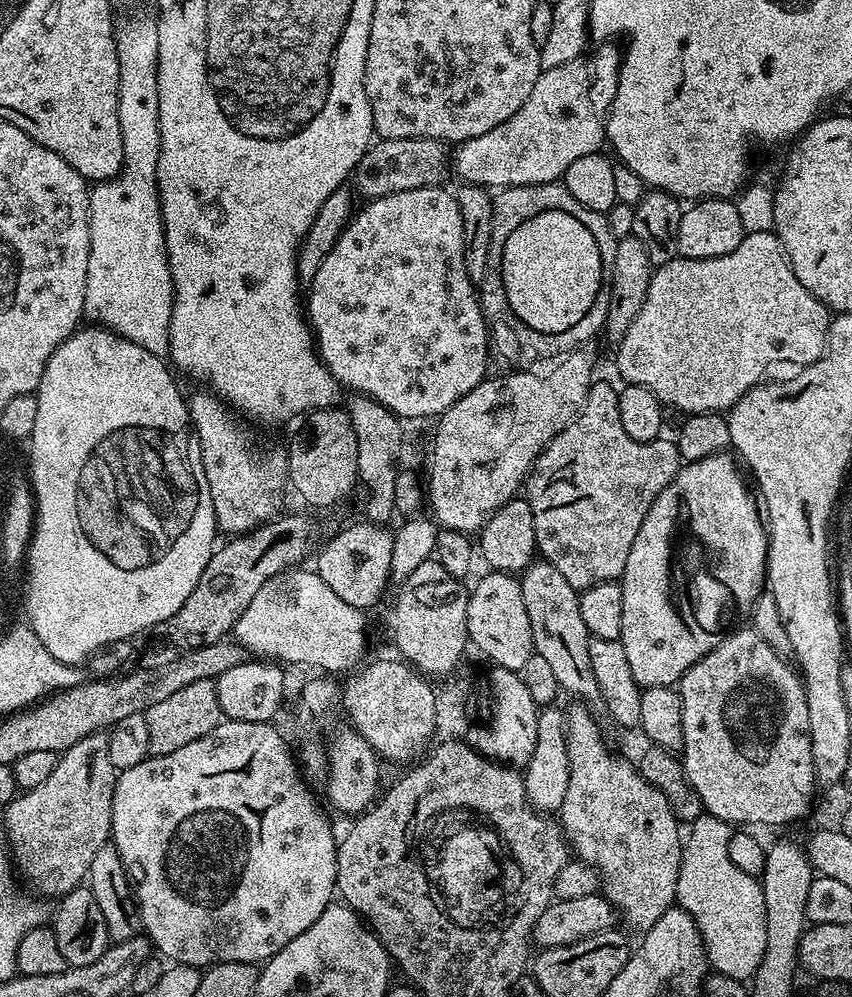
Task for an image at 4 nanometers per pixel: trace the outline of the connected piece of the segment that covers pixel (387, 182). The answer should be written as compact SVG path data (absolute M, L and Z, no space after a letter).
M377 139L369 148L368 153L360 159L354 173L356 180L355 191L361 192L364 198L375 198L378 196L389 196L402 190L418 190L419 188L434 188L445 183L448 172L450 176L450 148L443 140L381 140Z

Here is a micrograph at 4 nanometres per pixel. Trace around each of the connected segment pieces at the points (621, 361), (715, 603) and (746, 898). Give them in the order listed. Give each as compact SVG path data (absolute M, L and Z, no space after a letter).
M775 231L750 232L744 237L744 241L730 254L722 254L722 258L706 258L705 260L686 260L677 258L669 264L661 264L652 273L650 290L646 290L646 302L642 302L642 310L638 310L638 318L630 322L624 337L615 345L616 368L620 371L621 381L624 384L637 384L646 386L650 394L654 394L660 400L661 405L669 409L677 408L683 414L695 414L698 412L727 413L744 397L747 392L761 383L764 371L771 364L796 364L803 366L812 364L824 353L824 347L828 344L828 325L830 323L830 309L823 304L794 274L794 270L788 264L788 257L780 239L776 237Z
M727 451L707 456L701 460L687 461L681 467L679 474L670 482L670 486L666 486L666 490L662 490L662 494L658 494L654 506L650 506L650 510L642 522L642 530L638 530L638 538L634 538L634 542L630 546L630 558L626 558L624 574L618 581L622 590L622 634L619 642L622 650L626 652L626 662L630 664L630 674L634 674L634 682L639 684L641 689L667 688L679 682L686 674L686 670L690 670L690 666L694 666L694 662L702 659L714 646L718 646L720 640L724 639L729 631L728 623L731 622L732 615L747 617L751 613L753 602L758 599L765 587L768 566L768 533L765 521L762 519L761 509L758 507L757 497L746 476L746 481L744 481L743 475L745 476L745 473L742 471L741 465Z
M701 814L689 828L692 829L687 829L680 854L676 904L695 922L709 965L719 975L733 976L738 981L751 978L766 950L764 894L759 879L742 874L730 862L728 843L733 829L725 820Z

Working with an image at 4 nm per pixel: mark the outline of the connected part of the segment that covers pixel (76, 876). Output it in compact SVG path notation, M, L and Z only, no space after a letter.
M95 732L82 742L74 742L57 759L54 774L39 786L24 790L3 809L3 831L8 834L8 846L15 867L20 868L40 888L45 888L53 898L59 898L72 888L85 883L90 862L103 844L109 843L112 835L112 799L118 769L110 762L108 732Z

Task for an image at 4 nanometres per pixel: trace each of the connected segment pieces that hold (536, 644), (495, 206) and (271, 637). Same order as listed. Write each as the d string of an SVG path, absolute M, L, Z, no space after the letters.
M533 559L532 563L519 573L522 602L526 602L526 618L530 618L530 634L535 655L546 658L554 678L558 678L561 689L572 698L596 710L604 703L594 682L594 670L590 670L589 634L586 622L582 622L578 590L562 578L549 560Z
M546 182L545 184L531 184L530 186L514 186L513 188L499 189L492 197L492 237L490 238L490 250L486 250L486 270L483 278L478 281L478 295L480 308L484 311L484 319L489 320L492 314L510 311L510 302L506 298L504 289L504 277L502 276L502 250L506 238L522 226L532 216L543 212L558 210L562 214L570 214L570 218L578 218L590 234L594 234L594 242L598 242L598 254L602 258L602 266L605 273L611 274L614 270L614 254L618 254L618 232L612 229L609 217L598 210L590 210L566 190L563 182Z
M295 568L271 576L235 623L233 637L249 653L262 658L349 673L363 661L365 611L343 601L320 575L306 569Z

